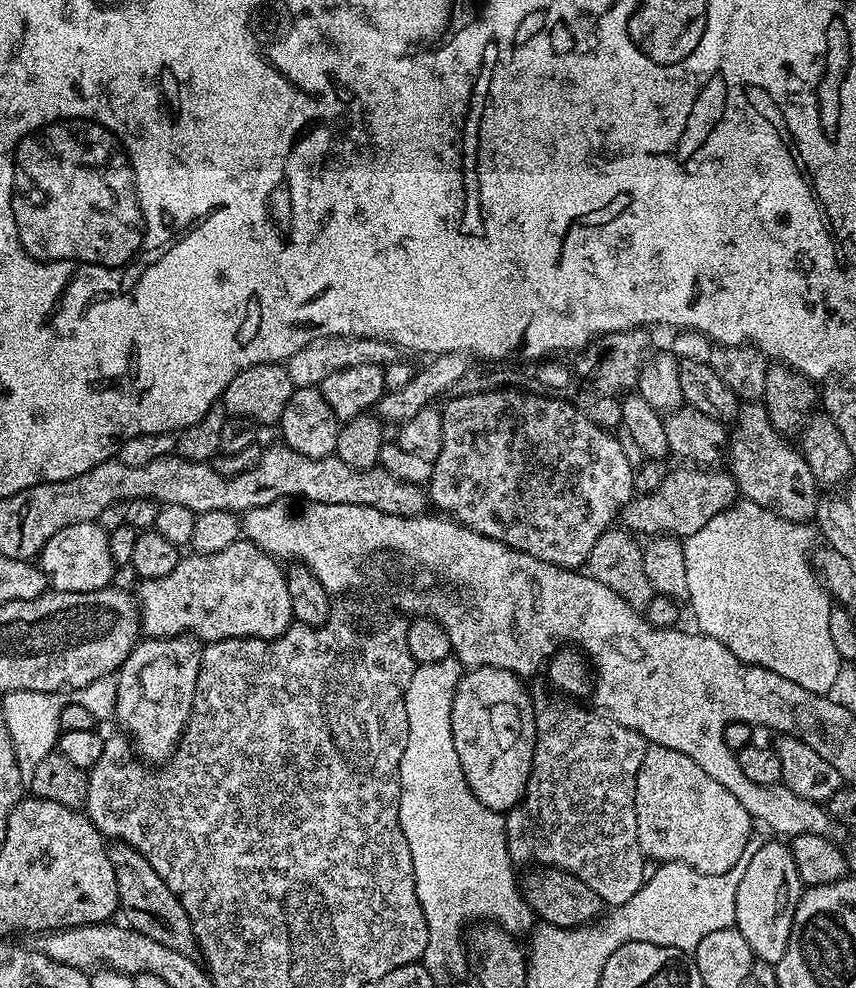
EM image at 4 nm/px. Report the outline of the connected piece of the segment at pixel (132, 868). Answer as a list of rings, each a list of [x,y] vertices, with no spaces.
[[[119,842],[108,844],[108,857],[110,866],[114,866],[114,878],[118,882],[118,912],[121,917],[124,915],[128,919],[125,920],[127,927],[138,930],[138,934],[146,934],[146,938],[167,946],[169,950],[178,950],[178,954],[195,957],[198,949],[190,918],[186,910],[182,910],[182,902],[178,902],[170,886],[166,886],[166,882],[154,874],[150,862],[146,862],[146,858],[142,858],[142,854],[138,854],[138,850],[129,844]]]

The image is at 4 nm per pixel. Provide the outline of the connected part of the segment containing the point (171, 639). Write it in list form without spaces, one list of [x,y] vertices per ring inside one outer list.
[[[187,634],[144,638],[132,647],[115,673],[114,716],[117,721],[120,719],[121,726],[125,728],[123,731],[141,761],[159,766],[167,761],[179,744],[194,706],[201,651],[201,641]]]

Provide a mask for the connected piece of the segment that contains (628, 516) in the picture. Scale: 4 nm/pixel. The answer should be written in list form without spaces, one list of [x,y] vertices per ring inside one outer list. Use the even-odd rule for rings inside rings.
[[[680,466],[667,473],[660,486],[648,495],[636,494],[624,505],[622,524],[633,533],[652,532],[667,534],[677,538],[687,538],[698,534],[710,518],[731,508],[738,499],[735,480],[727,471],[709,470],[704,466]]]

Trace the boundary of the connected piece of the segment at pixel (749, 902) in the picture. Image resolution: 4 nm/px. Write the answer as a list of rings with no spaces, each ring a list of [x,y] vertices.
[[[772,838],[769,844],[762,845],[754,852],[747,857],[740,873],[734,926],[742,938],[750,942],[750,950],[754,950],[758,959],[775,966],[786,954],[802,885],[792,849],[783,839]]]

